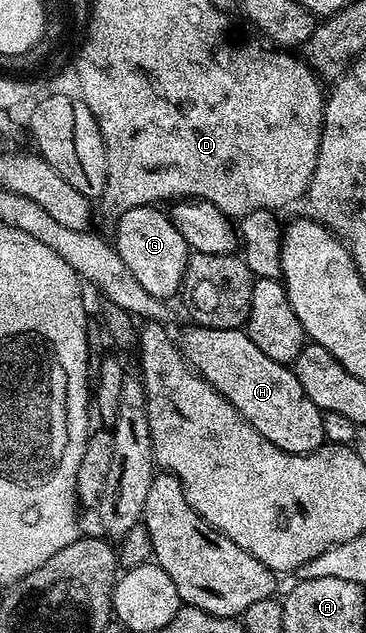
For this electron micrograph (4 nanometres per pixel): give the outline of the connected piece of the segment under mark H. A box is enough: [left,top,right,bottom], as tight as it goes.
[181,325,324,455]

